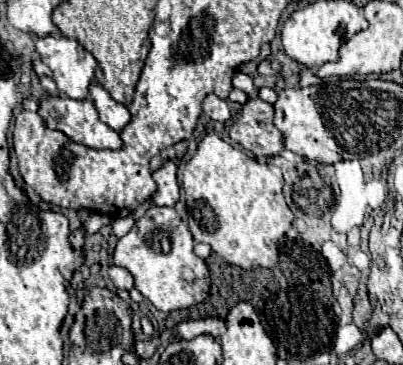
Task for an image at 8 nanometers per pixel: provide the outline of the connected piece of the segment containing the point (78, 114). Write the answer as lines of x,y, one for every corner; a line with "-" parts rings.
45,97
43,103
39,105
39,115
45,117
45,121
51,129
63,131
75,143
87,145
91,149
121,149
123,147
119,133
113,131
109,125
105,125
99,119
97,109
95,109
93,101
89,101
89,99
75,101
75,99
69,99
69,97

